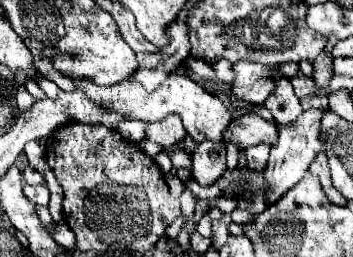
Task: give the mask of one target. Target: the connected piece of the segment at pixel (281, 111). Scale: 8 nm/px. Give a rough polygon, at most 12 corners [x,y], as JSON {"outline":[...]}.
{"outline":[[275,75],[263,105],[283,125],[303,111],[291,81]]}

